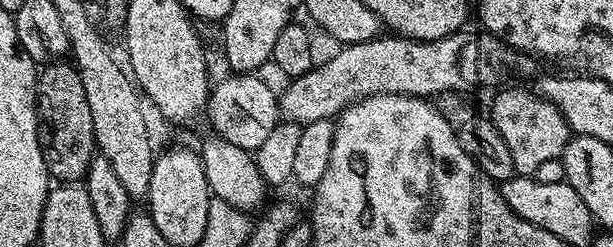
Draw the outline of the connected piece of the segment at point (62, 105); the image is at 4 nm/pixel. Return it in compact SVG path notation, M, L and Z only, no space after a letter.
M52 61L38 68L35 76L35 117L39 120L39 148L43 151L48 176L60 184L78 184L86 176L91 158L97 153L97 148L93 133L93 113L89 113L85 85L81 85L81 77L74 62Z

